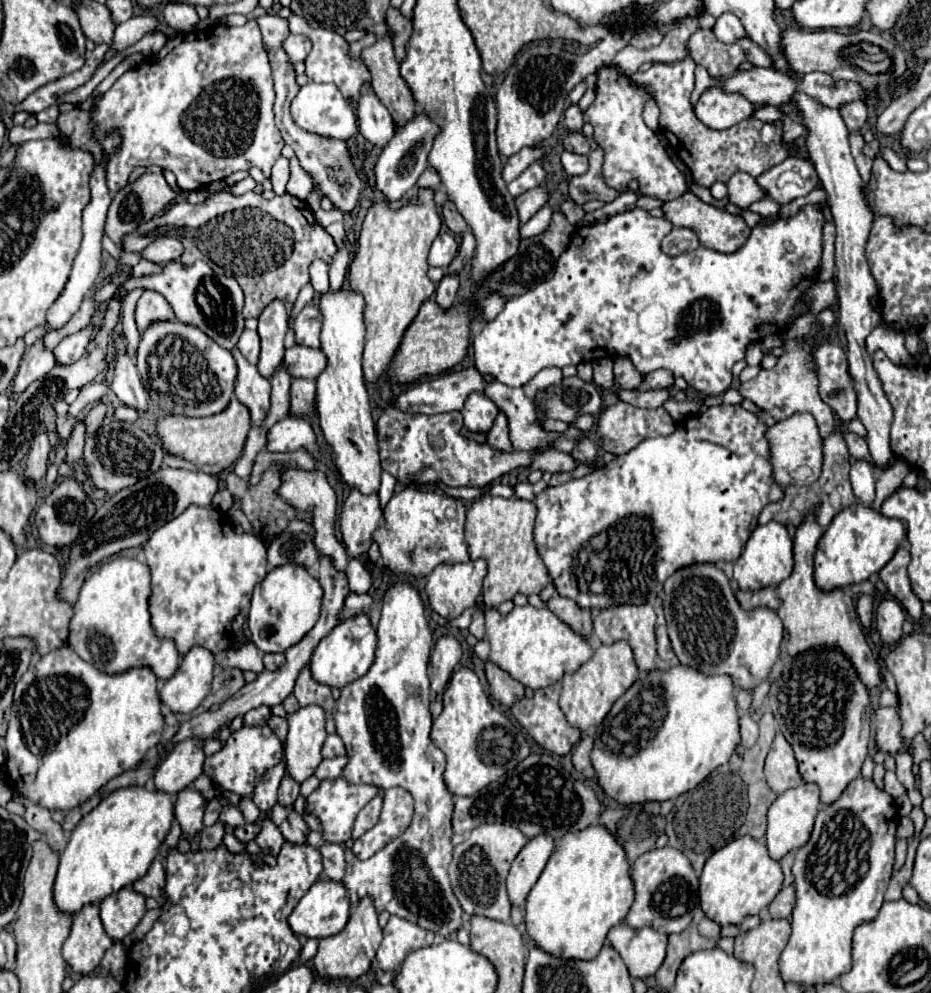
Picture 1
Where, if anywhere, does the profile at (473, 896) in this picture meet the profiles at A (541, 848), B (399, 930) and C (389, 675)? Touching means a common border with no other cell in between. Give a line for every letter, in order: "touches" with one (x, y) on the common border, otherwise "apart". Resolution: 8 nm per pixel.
A: touches (508, 873)
B: apart
C: touches (451, 886)

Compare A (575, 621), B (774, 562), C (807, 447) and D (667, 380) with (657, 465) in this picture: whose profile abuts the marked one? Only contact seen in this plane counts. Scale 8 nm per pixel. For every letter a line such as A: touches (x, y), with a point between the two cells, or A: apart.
A: touches (575, 602)
B: touches (745, 544)
C: touches (770, 459)
D: apart

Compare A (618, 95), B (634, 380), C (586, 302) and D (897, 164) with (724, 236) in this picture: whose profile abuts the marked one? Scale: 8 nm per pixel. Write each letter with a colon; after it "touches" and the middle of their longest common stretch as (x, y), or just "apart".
A: touches (677, 197)
B: apart
C: touches (720, 251)
D: apart

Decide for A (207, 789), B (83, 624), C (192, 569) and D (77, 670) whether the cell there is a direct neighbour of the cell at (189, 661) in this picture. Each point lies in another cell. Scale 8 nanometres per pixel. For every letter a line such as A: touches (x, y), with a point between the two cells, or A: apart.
A: apart
B: touches (174, 673)
C: touches (202, 646)
D: touches (159, 695)

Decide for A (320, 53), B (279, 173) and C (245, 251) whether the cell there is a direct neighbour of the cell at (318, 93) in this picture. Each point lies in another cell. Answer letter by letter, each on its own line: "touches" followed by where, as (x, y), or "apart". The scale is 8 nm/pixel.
A: touches (335, 85)
B: apart
C: apart

